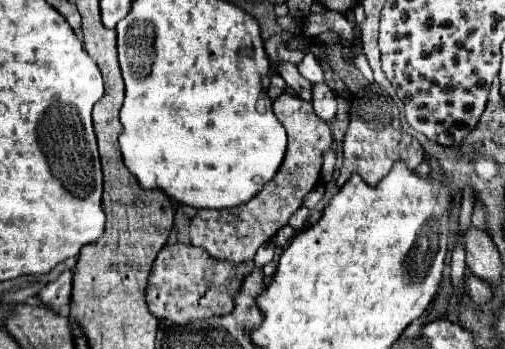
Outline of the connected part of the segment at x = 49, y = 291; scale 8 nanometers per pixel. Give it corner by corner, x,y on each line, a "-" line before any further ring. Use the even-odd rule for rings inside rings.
64,270
58,276
58,280
48,282
38,294
38,298
52,310
58,310
60,306
68,306
70,296
72,296
72,270

